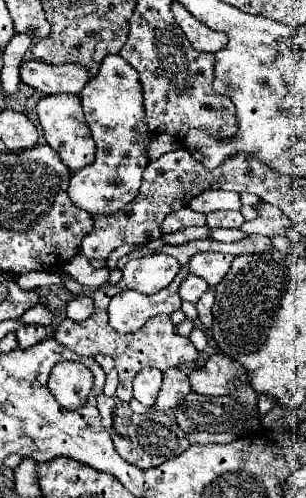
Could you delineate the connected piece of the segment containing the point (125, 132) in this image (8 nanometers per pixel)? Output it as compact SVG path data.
M108 55L102 59L98 75L80 93L80 101L96 143L96 161L72 175L68 197L76 207L90 215L112 215L134 201L142 183L142 173L148 165L144 149L146 143L150 143L152 133L144 123L140 75L120 55Z

